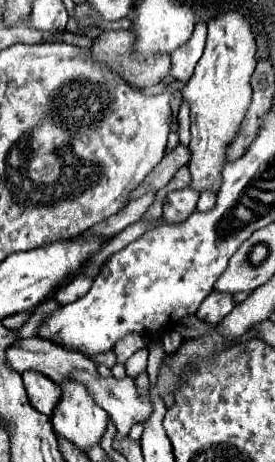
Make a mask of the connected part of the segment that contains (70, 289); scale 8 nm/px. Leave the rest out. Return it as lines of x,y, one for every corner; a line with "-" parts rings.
81,272
81,274
77,274
71,282
63,284
63,286
55,292
55,300
57,300
59,304
75,302
75,300
83,298
83,296
89,292
91,284
93,284
93,278
89,278
89,276
85,276
85,274

